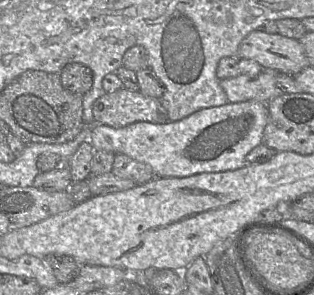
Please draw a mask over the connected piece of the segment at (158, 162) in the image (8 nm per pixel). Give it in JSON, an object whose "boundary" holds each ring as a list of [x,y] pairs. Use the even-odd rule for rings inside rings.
{"boundary":[[[229,102],[222,106],[198,110],[181,120],[165,124],[142,121],[119,128],[95,124],[89,142],[94,150],[125,154],[149,165],[156,177],[184,178],[244,167],[248,153],[263,143],[268,117],[267,103]]]}

